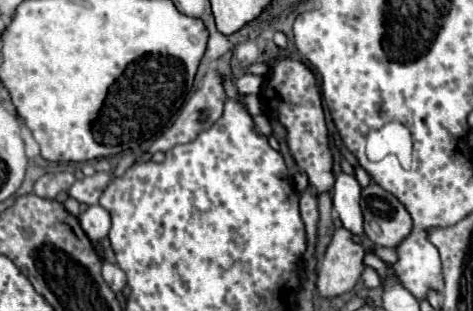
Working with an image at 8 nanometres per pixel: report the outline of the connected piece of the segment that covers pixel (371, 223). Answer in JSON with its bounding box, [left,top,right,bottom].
[362,182,412,248]

